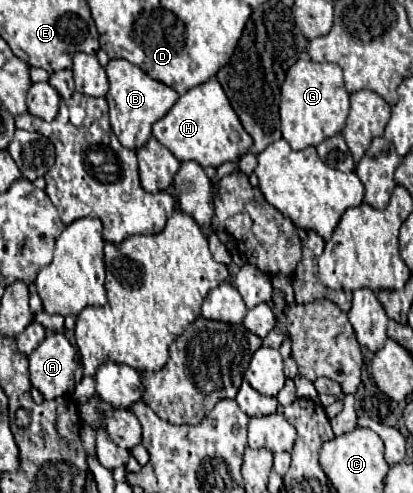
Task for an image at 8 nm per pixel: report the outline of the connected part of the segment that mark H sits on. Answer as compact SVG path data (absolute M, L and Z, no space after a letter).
M214 78L180 96L170 112L154 124L154 138L164 144L178 160L194 160L200 166L214 168L224 162L238 160L252 146L252 138L242 128L240 118L232 110L222 86Z

